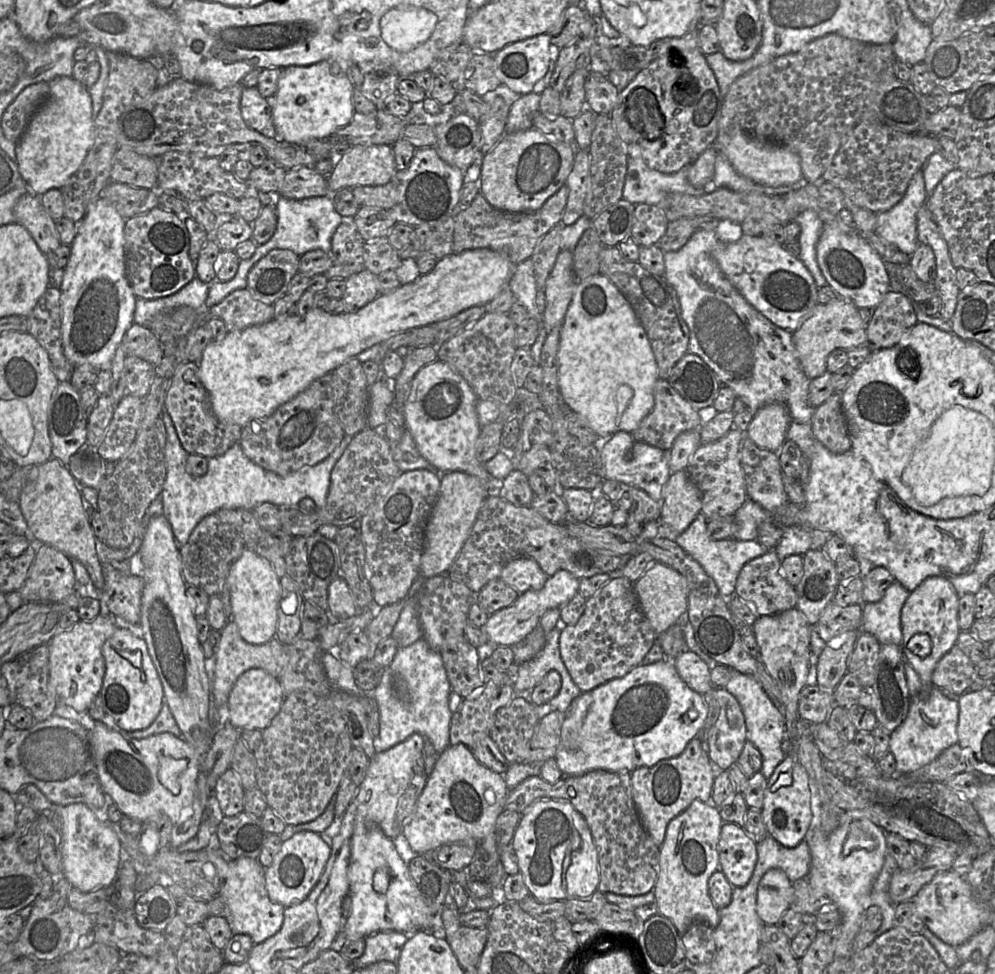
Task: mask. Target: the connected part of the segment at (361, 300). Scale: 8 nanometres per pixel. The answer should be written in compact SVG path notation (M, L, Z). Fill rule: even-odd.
M361 269L345 280L345 291L341 300L344 312L354 312L373 301L378 295L377 275Z

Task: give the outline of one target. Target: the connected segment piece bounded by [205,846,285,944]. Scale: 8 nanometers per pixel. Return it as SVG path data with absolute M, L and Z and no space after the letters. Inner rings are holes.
M217 846L207 848L208 862L212 863L219 878L219 894L227 905L227 920L234 934L247 934L251 937L254 944L260 944L275 935L282 927L284 920L285 907L272 901L265 885L265 868L259 863L258 859L239 857L231 858Z

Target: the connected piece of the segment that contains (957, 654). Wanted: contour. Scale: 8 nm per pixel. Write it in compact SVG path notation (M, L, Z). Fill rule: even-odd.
M955 644L936 665L932 682L934 687L947 687L957 695L961 695L970 688L976 676L977 668L974 663Z

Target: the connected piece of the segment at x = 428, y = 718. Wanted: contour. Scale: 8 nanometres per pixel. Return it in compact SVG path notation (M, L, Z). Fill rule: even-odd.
M423 638L407 647L399 648L392 663L383 670L373 697L379 709L382 751L405 741L415 733L423 735L440 755L450 745L450 725L453 712L449 708L452 691L441 653L433 650ZM393 676L400 676L406 683L406 695L398 698L391 686Z

